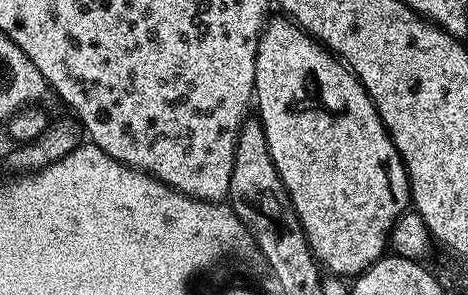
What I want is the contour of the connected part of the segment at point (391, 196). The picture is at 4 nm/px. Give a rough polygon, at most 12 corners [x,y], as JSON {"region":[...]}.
{"region":[[288,16],[255,110],[307,244],[356,276],[410,209],[357,75]]}

